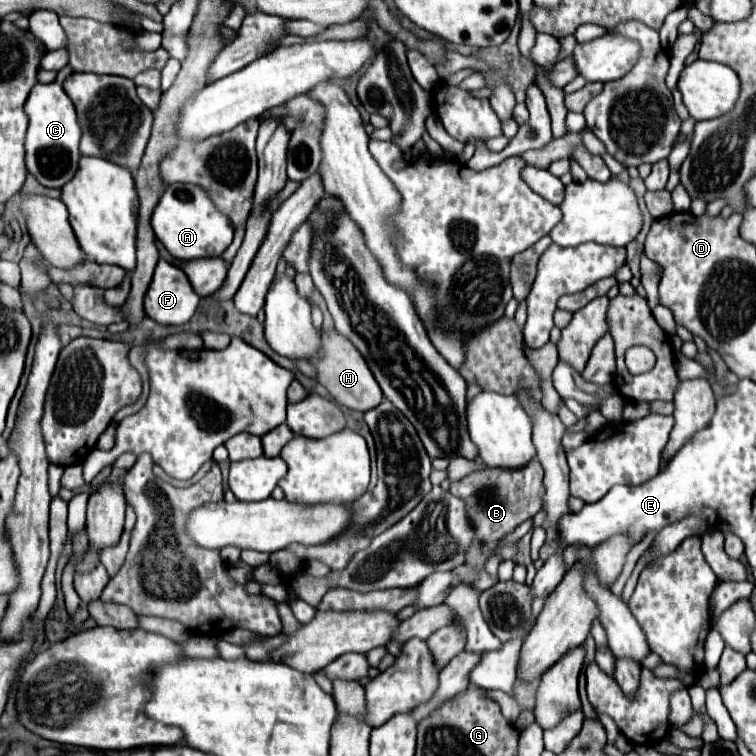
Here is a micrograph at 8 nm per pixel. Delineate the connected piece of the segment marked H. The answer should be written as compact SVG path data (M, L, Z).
M331 331L327 337L323 337L323 351L325 351L325 355L321 359L319 357L311 359L311 363L317 369L317 381L333 395L333 399L339 405L345 405L349 409L365 413L365 411L375 409L383 401L381 387L377 385L365 359L361 357L361 353L357 353L355 345L351 345L337 331Z

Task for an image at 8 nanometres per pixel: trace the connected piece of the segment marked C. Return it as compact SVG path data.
M37 83L25 101L25 113L29 117L29 127L25 137L27 171L35 175L43 187L61 189L67 181L73 179L81 157L79 153L81 127L77 123L75 107L59 83L47 83L47 85Z

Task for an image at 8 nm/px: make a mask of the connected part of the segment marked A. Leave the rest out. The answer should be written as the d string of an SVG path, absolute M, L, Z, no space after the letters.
M185 183L167 185L165 193L159 199L159 205L153 211L151 225L157 239L177 259L219 257L233 241L233 225L229 223L229 219L221 217L203 189Z

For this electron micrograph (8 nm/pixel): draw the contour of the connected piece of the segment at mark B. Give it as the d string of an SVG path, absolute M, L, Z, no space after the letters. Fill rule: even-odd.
M531 461L525 469L493 469L493 467L485 467L483 471L475 471L469 473L467 477L463 477L461 481L453 481L451 483L451 493L461 497L467 503L467 513L469 519L473 521L475 527L475 541L473 541L473 549L469 549L469 557L467 557L467 565L475 567L479 571L477 581L473 583L479 591L489 589L497 583L497 579L489 577L483 569L485 561L487 561L487 551L495 549L501 539L511 533L519 523L531 519L535 513L541 511L543 507L543 473L541 473L541 463L539 461Z

